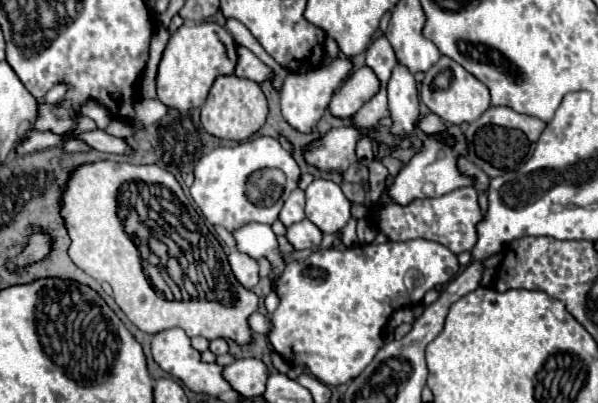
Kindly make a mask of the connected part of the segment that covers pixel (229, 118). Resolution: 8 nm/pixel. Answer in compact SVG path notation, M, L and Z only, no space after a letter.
M237 75L217 77L205 105L201 107L201 123L209 135L227 141L243 141L255 135L267 121L267 99L261 87L249 79L239 79Z

